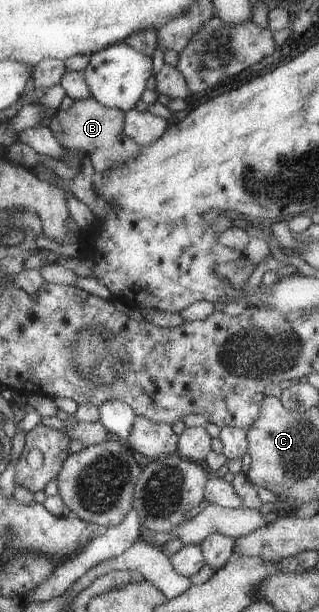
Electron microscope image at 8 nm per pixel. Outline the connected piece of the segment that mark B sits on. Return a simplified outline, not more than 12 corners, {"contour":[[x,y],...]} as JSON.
{"contour":[[89,96],[57,109],[48,129],[62,149],[90,155],[123,132],[122,110]]}

